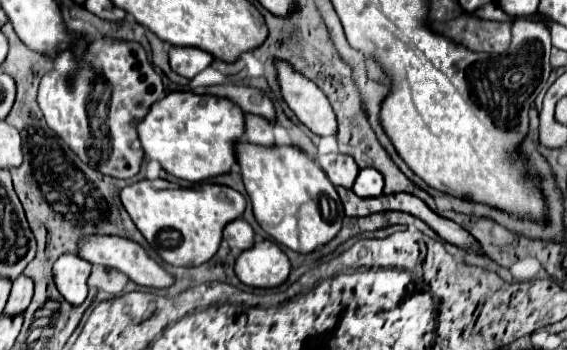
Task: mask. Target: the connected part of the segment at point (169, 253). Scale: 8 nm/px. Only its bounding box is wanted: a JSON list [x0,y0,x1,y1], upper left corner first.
[119,161,245,267]

